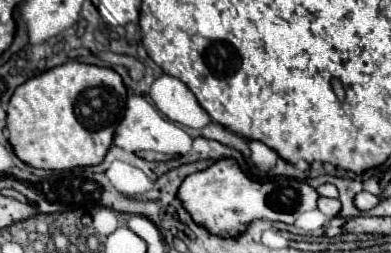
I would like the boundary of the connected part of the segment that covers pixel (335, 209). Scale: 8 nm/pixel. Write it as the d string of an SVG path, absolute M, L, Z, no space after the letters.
M319 198L319 210L327 214L329 218L333 218L341 212L341 200L339 198Z

